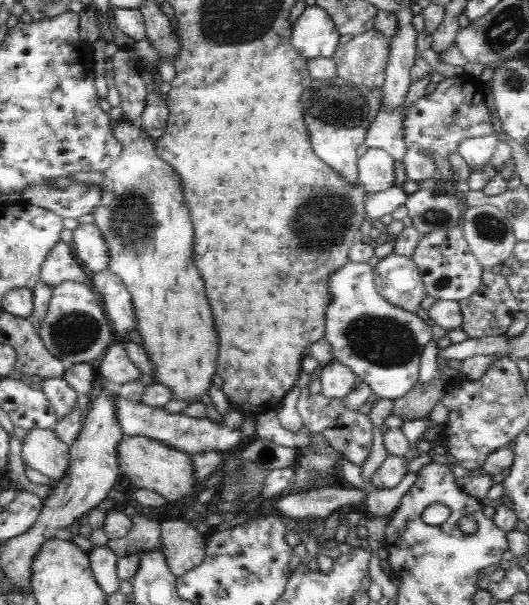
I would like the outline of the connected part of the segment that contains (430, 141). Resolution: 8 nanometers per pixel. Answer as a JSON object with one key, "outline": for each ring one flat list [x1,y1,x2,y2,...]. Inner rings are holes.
{"outline":[[466,73,445,78,433,93,429,93,411,105,405,120,405,131,409,151,405,157,407,176,415,181,433,179,439,173,437,157,451,159,463,140,469,137,493,135,493,123,485,105,485,91,479,79]]}

